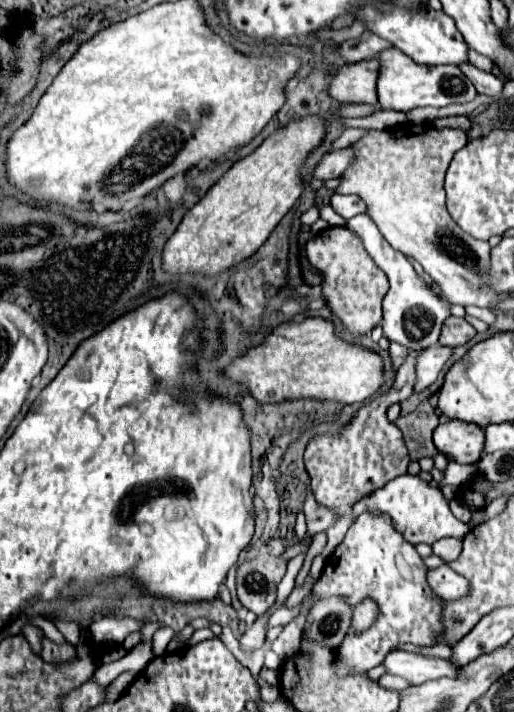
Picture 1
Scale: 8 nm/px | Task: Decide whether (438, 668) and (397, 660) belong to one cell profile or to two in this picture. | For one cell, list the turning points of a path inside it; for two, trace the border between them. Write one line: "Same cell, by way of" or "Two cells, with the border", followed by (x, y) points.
Same cell, by way of (416, 668)

